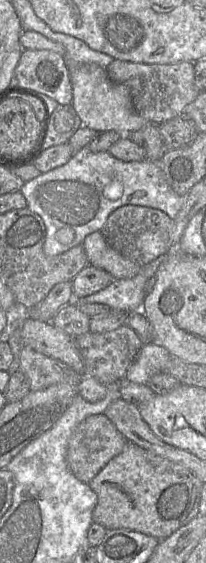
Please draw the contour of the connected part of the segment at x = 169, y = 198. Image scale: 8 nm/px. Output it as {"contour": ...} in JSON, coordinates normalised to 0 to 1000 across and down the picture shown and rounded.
{"contour":[[[422,259],[354,274],[345,282],[223,307],[112,327],[97,341],[117,346],[131,368],[184,380],[223,403],[223,425],[209,446],[228,455],[272,455],[398,433],[413,421],[485,410],[529,382],[602,364],[714,366],[777,371],[850,389],[893,364],[893,350],[864,346],[816,327],[782,290],[718,282],[602,288],[549,279],[524,268],[456,272]]]}

